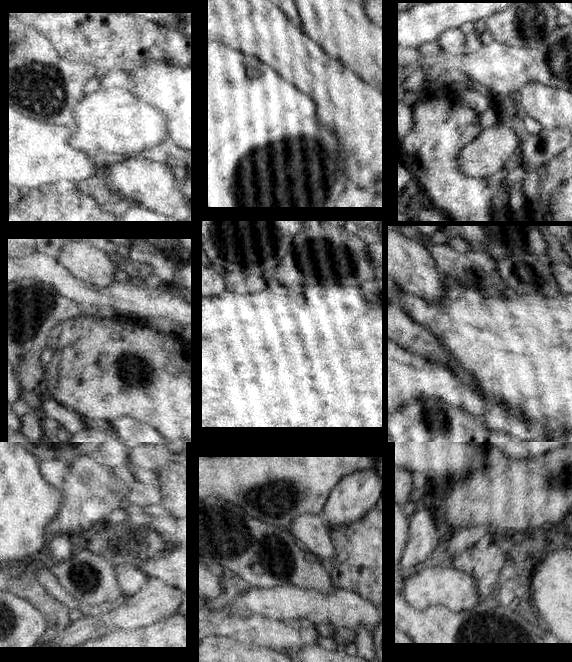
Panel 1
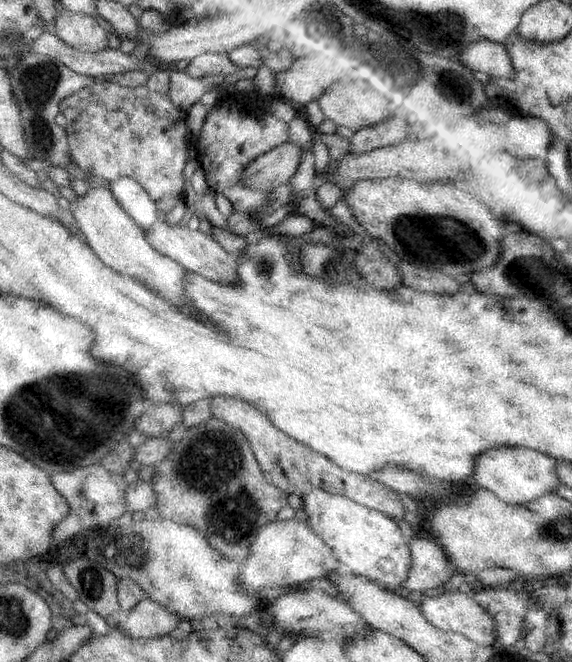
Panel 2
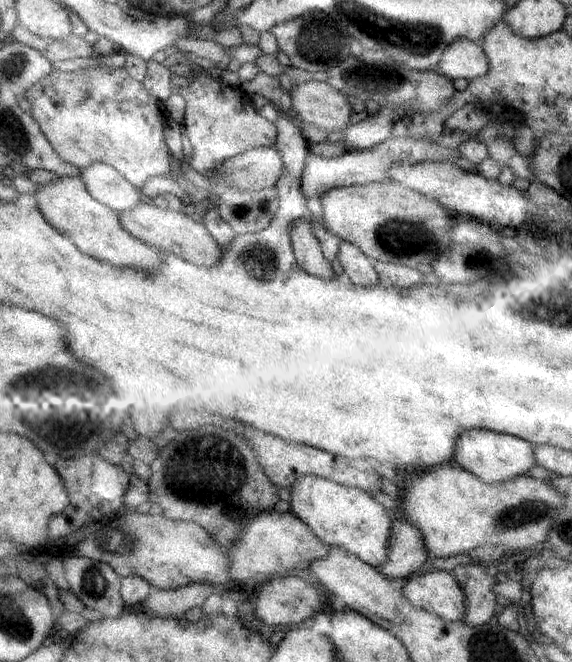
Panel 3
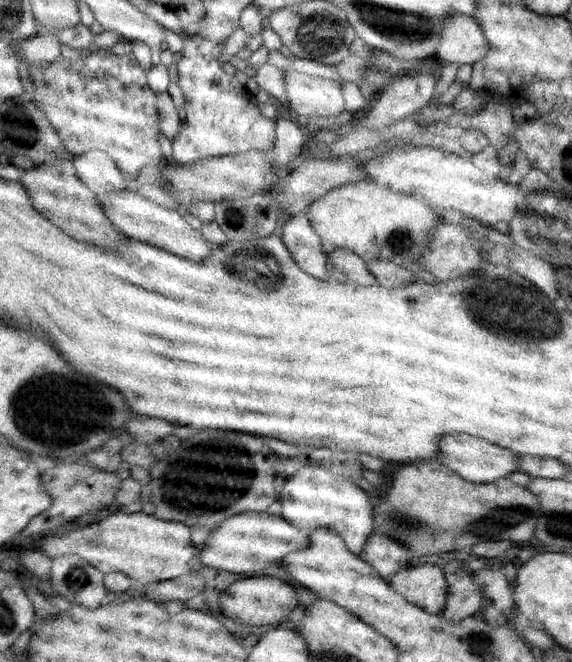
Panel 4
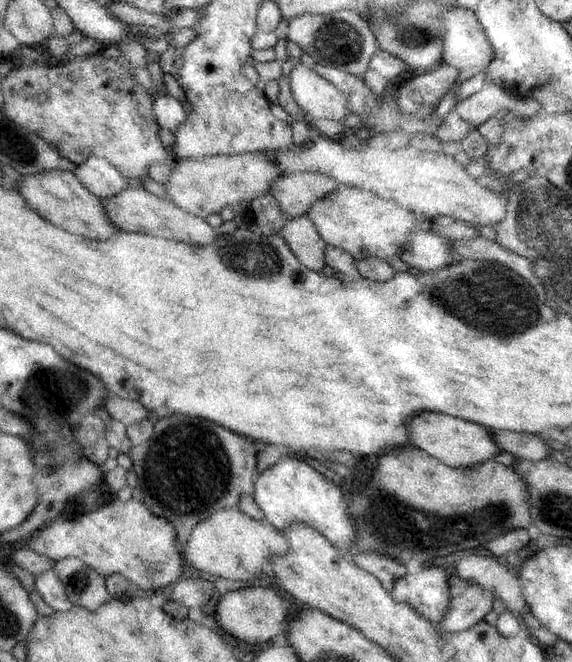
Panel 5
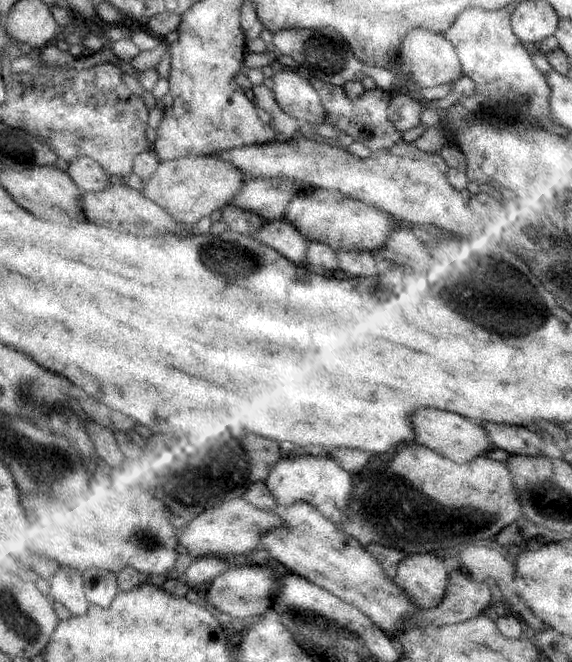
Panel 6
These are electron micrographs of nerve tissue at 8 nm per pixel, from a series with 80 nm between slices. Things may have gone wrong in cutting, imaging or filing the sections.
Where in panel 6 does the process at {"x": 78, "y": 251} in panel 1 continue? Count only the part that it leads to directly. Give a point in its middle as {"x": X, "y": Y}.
{"x": 31, "y": 22}

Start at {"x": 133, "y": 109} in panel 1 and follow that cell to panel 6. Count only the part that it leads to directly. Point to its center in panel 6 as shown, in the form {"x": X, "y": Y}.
{"x": 233, "y": 529}

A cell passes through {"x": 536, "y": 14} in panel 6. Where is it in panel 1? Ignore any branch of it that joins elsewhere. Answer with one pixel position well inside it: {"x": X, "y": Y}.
{"x": 350, "y": 499}

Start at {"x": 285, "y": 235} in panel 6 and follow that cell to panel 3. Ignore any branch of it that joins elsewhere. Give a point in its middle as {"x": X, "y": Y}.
{"x": 309, "y": 254}

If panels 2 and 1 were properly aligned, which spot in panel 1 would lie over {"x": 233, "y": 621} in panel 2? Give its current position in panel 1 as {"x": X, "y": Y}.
{"x": 62, "y": 181}

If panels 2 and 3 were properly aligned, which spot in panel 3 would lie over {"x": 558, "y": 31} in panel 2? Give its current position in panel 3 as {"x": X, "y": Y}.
{"x": 540, "y": 34}

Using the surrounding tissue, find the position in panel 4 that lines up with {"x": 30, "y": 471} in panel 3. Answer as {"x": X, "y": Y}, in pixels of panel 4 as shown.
{"x": 25, "y": 478}

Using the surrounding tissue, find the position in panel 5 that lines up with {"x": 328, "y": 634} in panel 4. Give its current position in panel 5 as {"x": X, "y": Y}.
{"x": 335, "y": 650}

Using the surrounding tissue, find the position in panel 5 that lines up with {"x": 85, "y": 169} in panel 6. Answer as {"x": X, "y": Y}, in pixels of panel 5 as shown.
{"x": 90, "y": 170}

